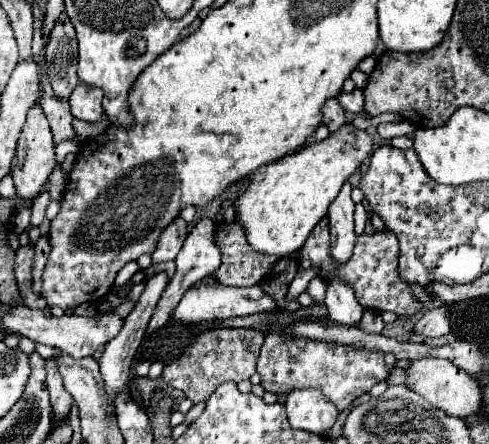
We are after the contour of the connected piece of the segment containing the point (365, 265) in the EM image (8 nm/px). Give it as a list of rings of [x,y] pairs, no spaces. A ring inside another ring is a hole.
[[[390,230],[378,232],[374,236],[358,236],[354,254],[348,264],[342,264],[340,274],[352,284],[356,298],[364,308],[372,308],[376,312],[390,310],[398,316],[412,316],[422,308],[422,304],[412,296],[408,284],[398,276],[398,240]]]

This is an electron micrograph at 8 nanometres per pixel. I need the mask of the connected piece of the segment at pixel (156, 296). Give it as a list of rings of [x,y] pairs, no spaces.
[[[158,272],[158,274],[154,274],[154,276],[148,280],[148,284],[146,284],[142,296],[140,296],[138,302],[136,302],[136,308],[134,308],[132,314],[124,320],[124,326],[122,326],[120,334],[118,334],[114,340],[110,340],[110,342],[106,344],[106,350],[104,350],[102,358],[98,360],[102,378],[104,378],[104,386],[106,386],[106,396],[108,396],[108,402],[112,404],[112,414],[116,414],[116,396],[118,396],[120,392],[126,392],[126,390],[128,390],[128,374],[130,374],[132,358],[134,358],[134,354],[136,354],[136,350],[138,350],[138,346],[140,346],[140,340],[142,340],[142,336],[144,336],[144,326],[148,324],[148,320],[150,320],[150,316],[152,316],[152,312],[154,312],[154,308],[156,308],[156,304],[158,304],[158,300],[160,300],[160,294],[164,292],[166,282],[168,282],[166,272]]]

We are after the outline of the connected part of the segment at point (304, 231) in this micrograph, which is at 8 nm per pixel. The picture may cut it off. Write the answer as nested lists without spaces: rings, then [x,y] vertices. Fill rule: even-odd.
[[[346,122],[346,126],[332,132],[328,138],[310,140],[306,146],[298,148],[294,154],[288,154],[272,164],[260,166],[254,172],[254,178],[252,178],[248,190],[236,202],[236,214],[238,214],[240,224],[246,230],[248,244],[264,254],[276,254],[282,258],[300,250],[302,244],[306,242],[308,234],[312,232],[312,228],[328,214],[328,206],[338,196],[344,182],[358,170],[362,160],[366,156],[370,156],[372,148],[374,148],[372,136],[368,136],[366,130],[358,130]]]

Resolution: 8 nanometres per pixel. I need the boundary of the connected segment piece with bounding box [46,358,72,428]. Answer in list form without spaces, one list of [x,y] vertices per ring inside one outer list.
[[[52,358],[46,360],[46,386],[50,392],[50,402],[52,402],[52,414],[54,414],[54,428],[68,416],[72,408],[72,396],[64,390],[64,384],[60,382],[60,374],[56,370],[56,362]]]

